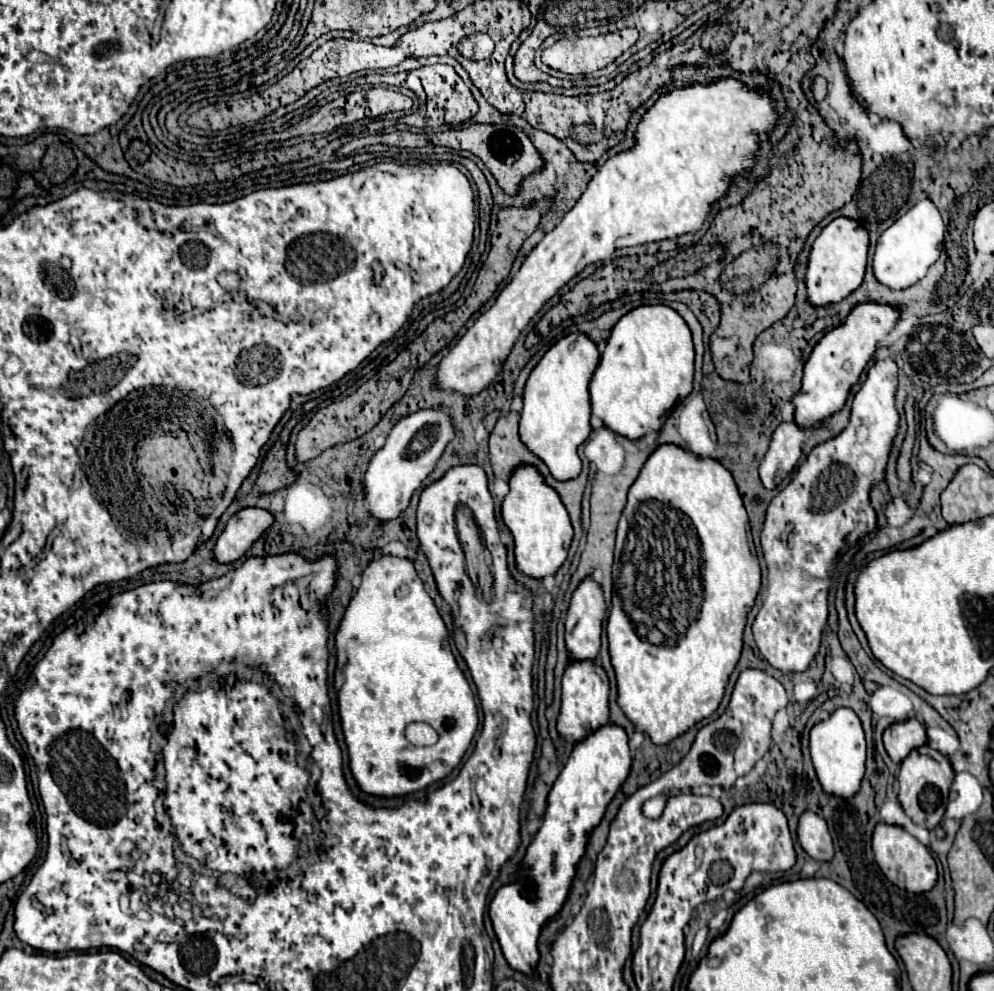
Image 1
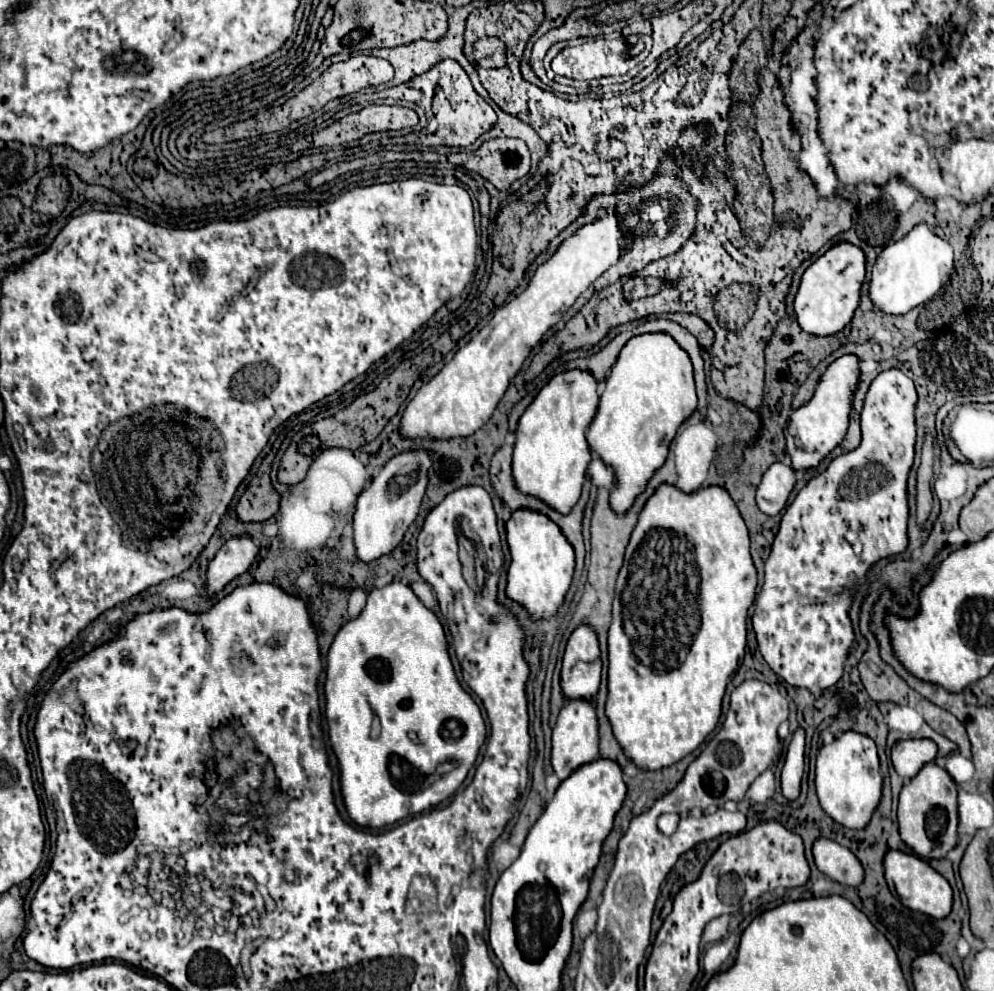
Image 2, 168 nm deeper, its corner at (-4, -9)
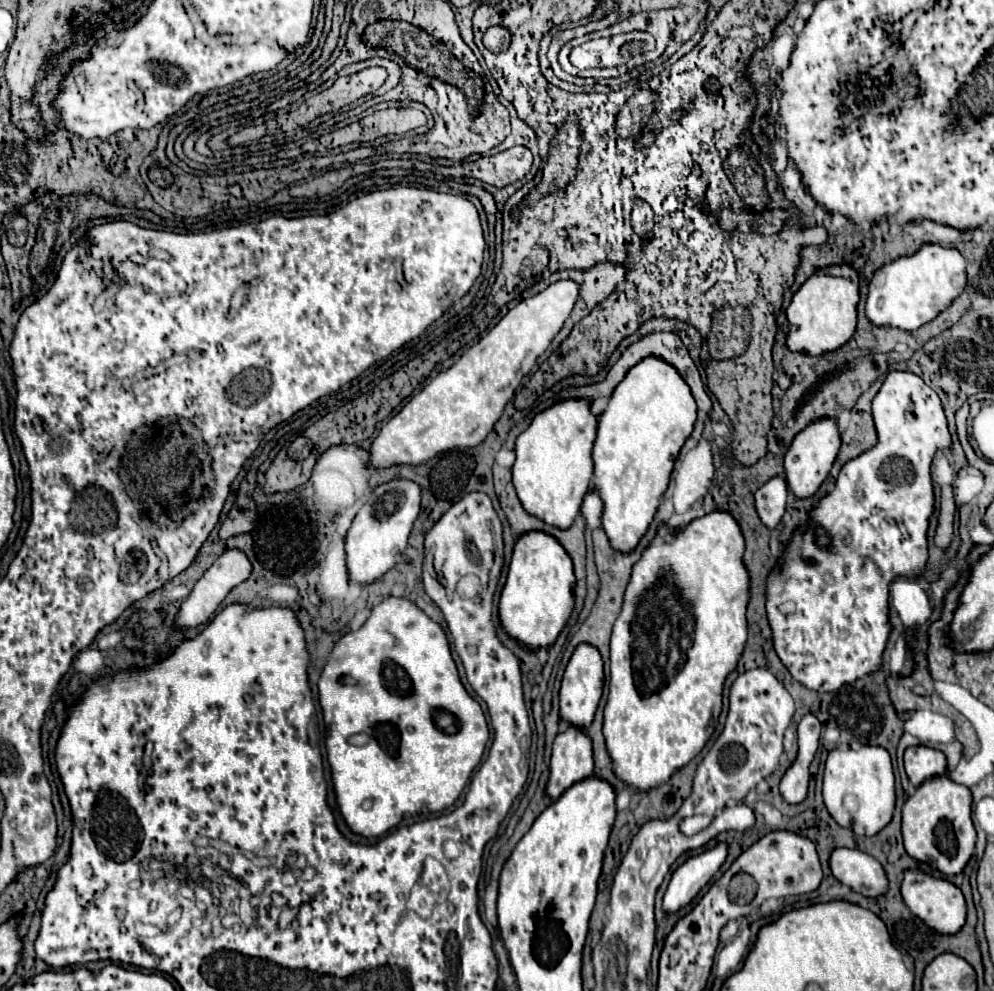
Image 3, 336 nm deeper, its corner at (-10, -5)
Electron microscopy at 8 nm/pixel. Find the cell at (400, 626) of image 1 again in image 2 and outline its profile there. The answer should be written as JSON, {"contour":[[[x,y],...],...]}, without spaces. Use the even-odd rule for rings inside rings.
{"contour":[[[400,582],[374,588],[368,594],[360,616],[340,628],[326,656],[324,696],[330,744],[340,768],[342,802],[350,820],[362,828],[378,830],[390,826],[406,816],[430,810],[450,798],[464,782],[468,770],[474,766],[480,746],[486,740],[482,712],[470,694],[462,690],[454,674],[440,620],[418,600],[410,586]],[[406,700],[410,706],[402,706]],[[374,718],[380,722],[378,738],[370,736]],[[448,722],[450,726],[442,726]],[[408,732],[416,732],[418,742],[410,740]],[[442,762],[456,762],[458,766],[446,774],[440,774],[432,784],[412,784],[412,770],[418,770],[426,780],[430,780]]]}

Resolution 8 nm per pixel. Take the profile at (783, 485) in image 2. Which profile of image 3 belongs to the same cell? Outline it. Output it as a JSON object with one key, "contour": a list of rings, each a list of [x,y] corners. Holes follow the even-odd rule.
{"contour":[[[782,474],[774,476],[762,488],[756,490],[756,494],[754,494],[756,510],[758,510],[760,520],[768,528],[774,528],[780,522],[780,518],[784,516],[788,494],[790,494],[788,492],[788,482],[786,482],[786,478]]]}

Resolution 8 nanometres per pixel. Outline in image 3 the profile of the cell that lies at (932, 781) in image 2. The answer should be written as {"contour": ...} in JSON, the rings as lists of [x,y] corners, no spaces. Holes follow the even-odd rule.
{"contour":[[[946,774],[922,782],[902,808],[902,836],[906,852],[938,868],[944,874],[958,874],[970,860],[976,842],[976,830],[970,818],[972,796],[962,784],[952,782]]]}

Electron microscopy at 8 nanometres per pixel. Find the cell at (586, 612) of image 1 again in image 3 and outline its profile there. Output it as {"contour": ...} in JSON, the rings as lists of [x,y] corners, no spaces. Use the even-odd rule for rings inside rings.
{"contour":[[[580,644],[580,648],[576,648],[576,652],[572,654],[566,670],[564,670],[564,678],[562,678],[562,688],[560,688],[560,716],[580,728],[588,728],[588,724],[592,724],[594,712],[598,708],[600,696],[602,696],[602,686],[604,686],[604,662],[600,652],[596,652],[596,648],[592,648],[592,644]]]}

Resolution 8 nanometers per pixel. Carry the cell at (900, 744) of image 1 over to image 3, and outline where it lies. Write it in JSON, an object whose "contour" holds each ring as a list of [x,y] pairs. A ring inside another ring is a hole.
{"contour":[[[910,746],[904,752],[904,768],[914,786],[920,786],[924,780],[946,774],[946,756],[928,746]]]}

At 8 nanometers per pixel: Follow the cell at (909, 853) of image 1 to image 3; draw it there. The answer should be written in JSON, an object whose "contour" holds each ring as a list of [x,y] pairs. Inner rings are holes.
{"contour":[[[908,868],[908,870],[904,870],[904,880],[902,880],[900,892],[902,892],[906,906],[912,910],[912,914],[922,918],[936,932],[956,934],[962,928],[962,924],[966,922],[966,902],[964,902],[962,890],[948,880],[934,878],[922,870]]]}

